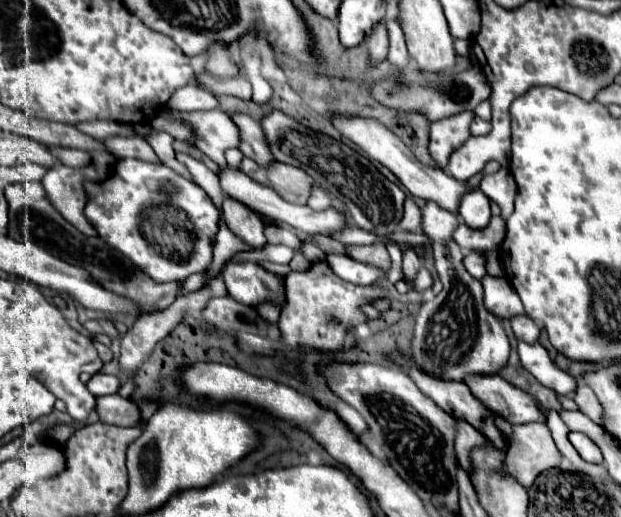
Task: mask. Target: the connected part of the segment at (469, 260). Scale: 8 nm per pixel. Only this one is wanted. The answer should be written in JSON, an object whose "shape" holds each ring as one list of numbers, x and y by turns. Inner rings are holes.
{"shape":[[469,251,465,257,465,267,471,271,475,279,483,279,487,275,487,257,483,251]]}

